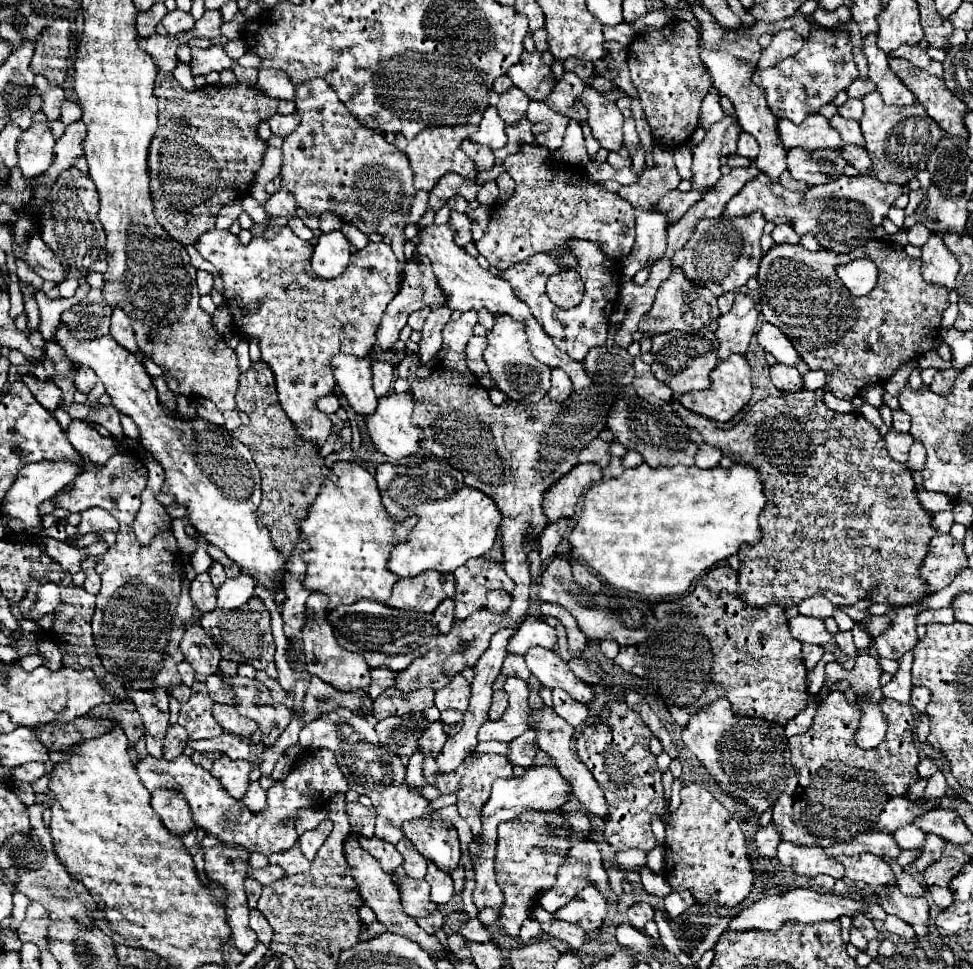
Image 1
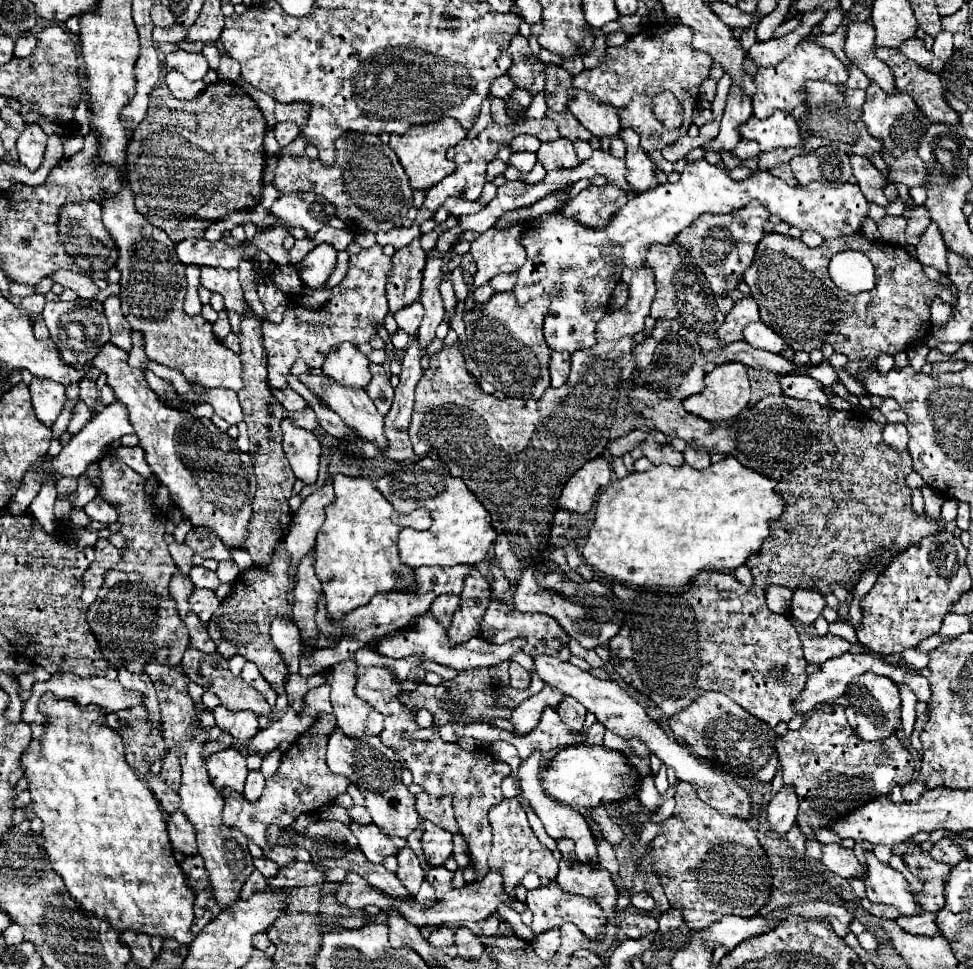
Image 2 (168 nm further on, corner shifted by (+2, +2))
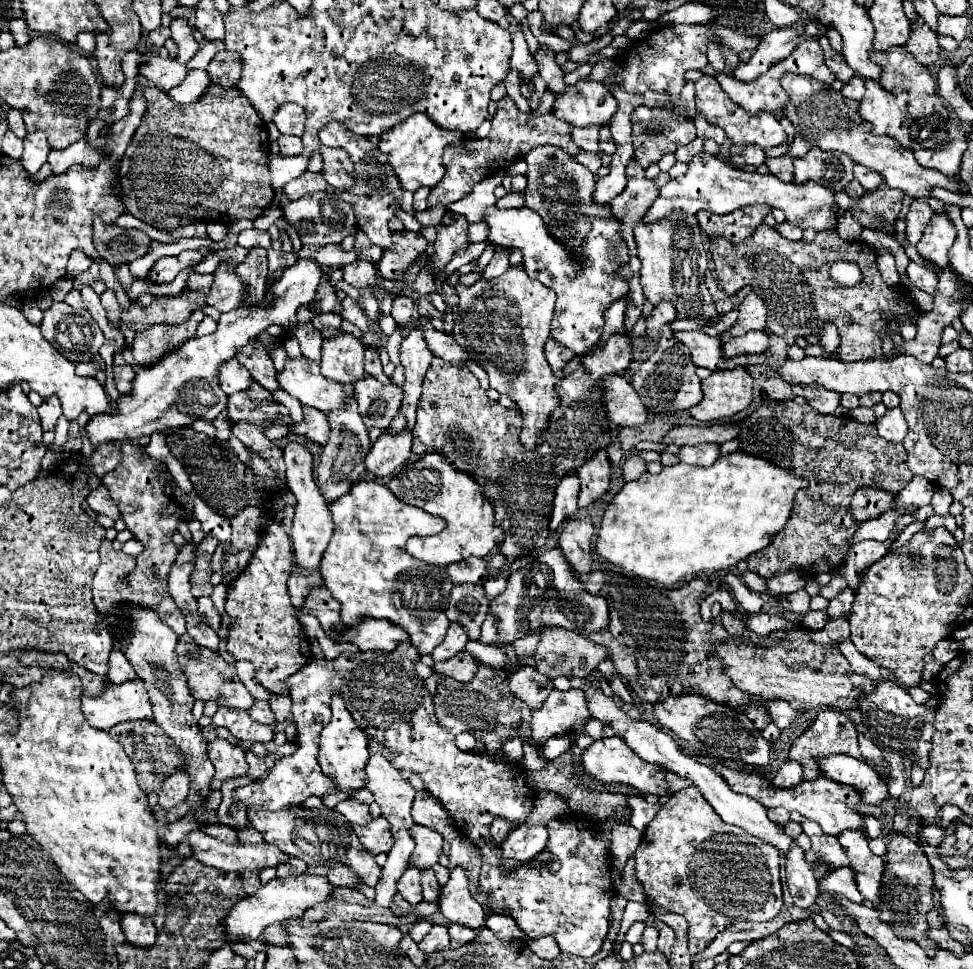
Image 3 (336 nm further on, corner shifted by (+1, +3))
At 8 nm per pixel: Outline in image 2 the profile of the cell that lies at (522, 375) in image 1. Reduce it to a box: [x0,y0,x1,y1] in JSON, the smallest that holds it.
[463,291,551,399]

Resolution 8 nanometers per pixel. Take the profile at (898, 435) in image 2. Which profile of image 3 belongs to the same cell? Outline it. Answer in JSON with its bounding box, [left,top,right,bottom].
[876,408,908,444]

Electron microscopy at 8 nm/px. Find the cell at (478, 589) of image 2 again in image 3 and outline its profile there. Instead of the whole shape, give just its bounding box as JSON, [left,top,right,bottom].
[432,624,468,662]

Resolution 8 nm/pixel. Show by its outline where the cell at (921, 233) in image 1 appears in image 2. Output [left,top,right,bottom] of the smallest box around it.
[905,207,931,245]

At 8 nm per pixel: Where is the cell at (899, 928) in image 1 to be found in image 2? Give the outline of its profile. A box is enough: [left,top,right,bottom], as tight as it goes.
[895,913,939,935]

